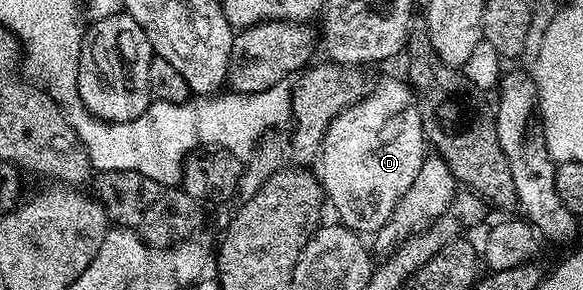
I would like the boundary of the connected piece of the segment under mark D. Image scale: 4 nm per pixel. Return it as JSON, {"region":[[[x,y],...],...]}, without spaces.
{"region":[[[386,77],[371,88],[355,105],[350,105],[326,128],[322,136],[320,180],[325,200],[338,212],[337,220],[359,235],[374,235],[389,222],[393,208],[408,187],[415,182],[422,161],[428,156],[426,133],[418,110],[418,98],[405,80]]]}

